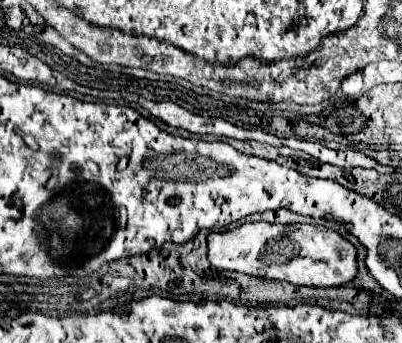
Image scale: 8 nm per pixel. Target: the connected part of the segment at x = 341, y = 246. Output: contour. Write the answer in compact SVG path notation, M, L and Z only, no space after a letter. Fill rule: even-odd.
M245 222L233 230L211 232L207 236L207 258L217 270L233 270L249 276L283 280L297 286L339 286L357 274L357 250L337 232L313 224L271 224L271 222Z

